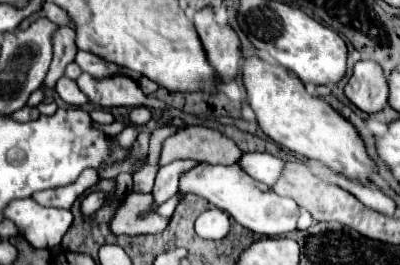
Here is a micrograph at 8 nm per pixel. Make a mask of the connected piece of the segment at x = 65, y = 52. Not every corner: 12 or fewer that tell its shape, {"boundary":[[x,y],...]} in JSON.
{"boundary":[[57,29],[43,87],[55,87],[77,53],[75,29]]}

